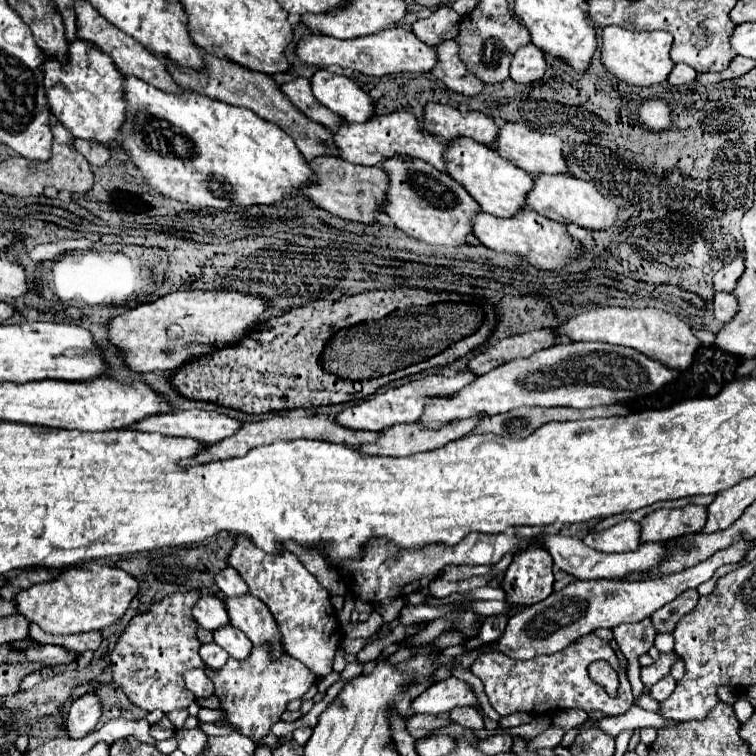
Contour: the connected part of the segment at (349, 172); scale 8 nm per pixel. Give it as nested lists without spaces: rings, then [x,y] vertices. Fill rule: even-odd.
[[[319,157],[309,165],[319,179],[317,185],[311,185],[307,189],[311,203],[347,221],[357,221],[365,225],[373,225],[379,221],[377,213],[381,213],[381,205],[387,199],[387,189],[389,189],[389,177],[385,175],[383,169],[353,165],[337,157]]]

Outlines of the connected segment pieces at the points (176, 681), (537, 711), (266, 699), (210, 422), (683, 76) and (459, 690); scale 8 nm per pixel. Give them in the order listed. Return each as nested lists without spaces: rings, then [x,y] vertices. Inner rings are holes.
[[[199,591],[171,593],[153,603],[147,613],[135,615],[119,637],[111,651],[113,681],[129,697],[131,703],[145,711],[161,709],[169,713],[173,709],[187,709],[195,695],[183,683],[183,671],[205,667],[199,657],[201,643],[195,637],[197,623],[191,617],[191,609],[199,599]]]
[[[585,635],[577,643],[569,645],[565,651],[529,659],[529,661],[515,661],[507,659],[503,653],[489,653],[489,657],[479,655],[471,671],[483,681],[485,693],[489,697],[491,707],[499,715],[511,715],[517,711],[525,711],[531,715],[553,715],[559,713],[561,709],[583,709],[583,711],[601,711],[605,715],[621,715],[633,705],[633,695],[631,695],[631,683],[627,681],[625,669],[619,665],[615,651],[611,645],[597,635]],[[603,659],[611,663],[611,667],[619,675],[619,695],[617,699],[609,697],[601,685],[589,679],[587,667],[589,663]]]
[[[253,647],[249,659],[239,661],[229,657],[223,669],[205,669],[205,673],[215,685],[215,697],[219,697],[219,709],[223,711],[219,721],[253,739],[257,745],[269,735],[271,725],[279,721],[287,703],[303,697],[317,679],[305,665],[289,655],[281,655],[281,659],[273,663],[273,659],[269,659],[269,647]]]
[[[169,411],[169,415],[155,415],[153,419],[145,419],[137,423],[137,427],[129,427],[135,431],[161,433],[165,437],[187,437],[203,443],[217,443],[229,435],[233,435],[241,423],[217,411]]]
[[[675,65],[673,67],[673,71],[671,71],[671,75],[669,75],[669,83],[671,85],[685,85],[685,83],[691,83],[691,81],[695,81],[695,77],[697,77],[697,71],[693,71],[693,67],[689,67],[689,65]]]
[[[447,677],[443,681],[437,681],[433,687],[423,691],[415,701],[413,709],[417,713],[433,713],[433,715],[443,715],[449,713],[453,707],[479,707],[479,701],[469,687],[469,683],[457,679],[457,677]]]

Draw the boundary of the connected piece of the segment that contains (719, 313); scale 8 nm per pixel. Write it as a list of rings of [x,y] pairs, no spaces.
[[[715,293],[713,297],[713,315],[721,323],[727,323],[737,313],[737,299],[733,293]]]

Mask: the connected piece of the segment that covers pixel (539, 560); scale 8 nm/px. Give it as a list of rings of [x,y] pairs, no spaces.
[[[529,547],[527,551],[521,551],[513,557],[513,563],[505,571],[503,577],[503,591],[507,593],[505,601],[507,605],[533,605],[543,601],[553,591],[553,559],[543,547]]]

